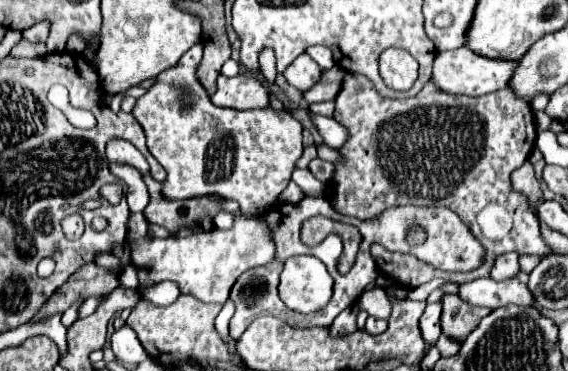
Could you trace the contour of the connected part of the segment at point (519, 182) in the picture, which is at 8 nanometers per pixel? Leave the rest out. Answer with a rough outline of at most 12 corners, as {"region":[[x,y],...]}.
{"region":[[526,160],[512,172],[512,188],[524,192],[536,210],[544,200],[534,168]]}

